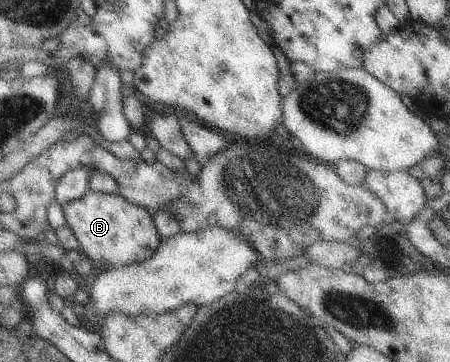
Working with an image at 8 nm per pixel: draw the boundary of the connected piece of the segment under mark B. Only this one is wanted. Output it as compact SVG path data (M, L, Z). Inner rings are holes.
M88 191L81 199L70 201L63 207L66 222L72 229L79 244L79 251L83 256L89 257L96 267L108 265L113 268L123 267L134 263L143 263L161 245L161 239L156 230L153 215L143 206L136 206L128 201L124 193L108 194L103 192Z

